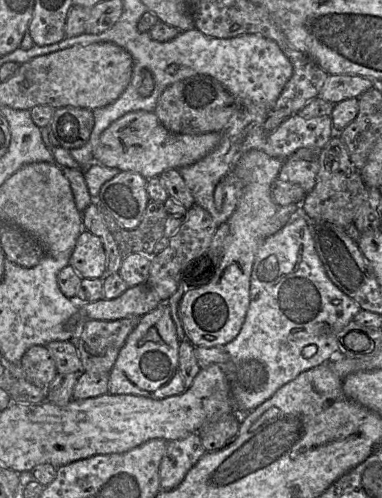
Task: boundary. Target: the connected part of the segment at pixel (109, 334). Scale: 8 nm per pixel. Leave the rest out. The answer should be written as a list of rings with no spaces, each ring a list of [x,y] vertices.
[[[138,317],[115,321],[87,320],[83,325],[80,338],[71,340],[78,350],[83,371],[86,373],[110,373],[128,336],[138,322]]]

